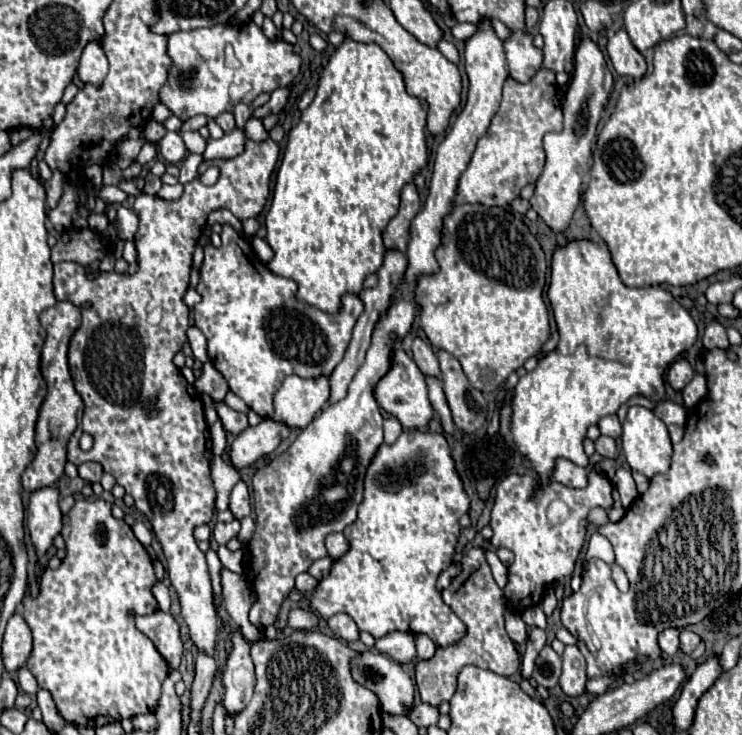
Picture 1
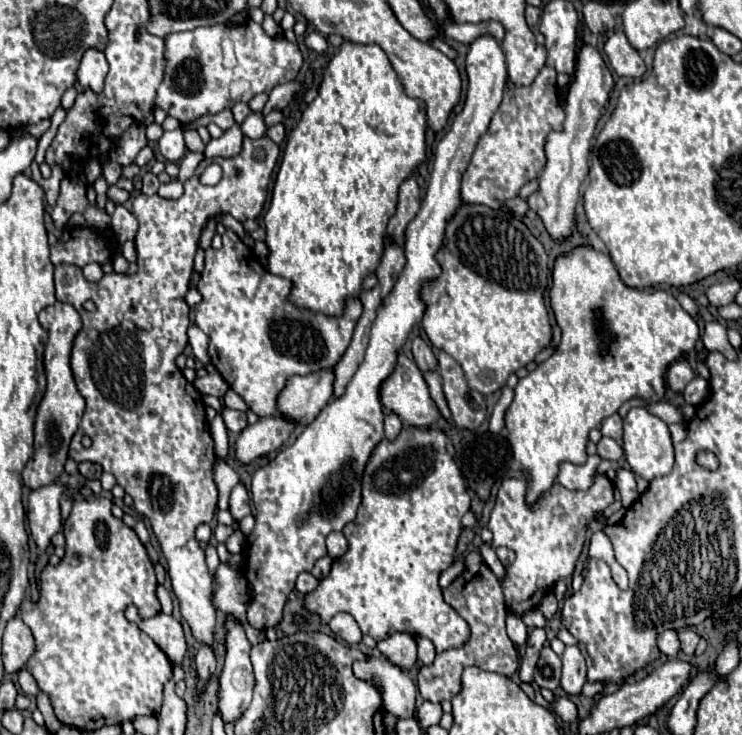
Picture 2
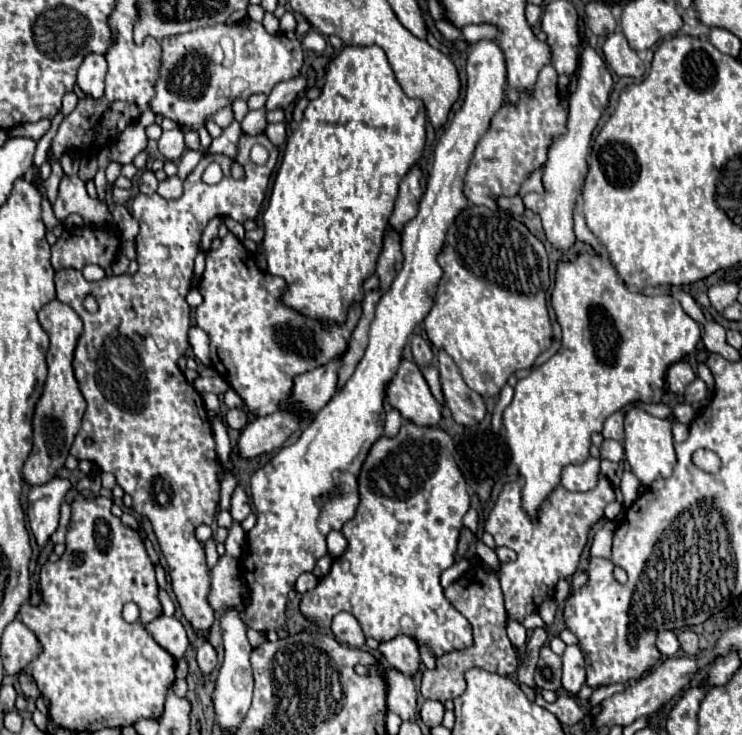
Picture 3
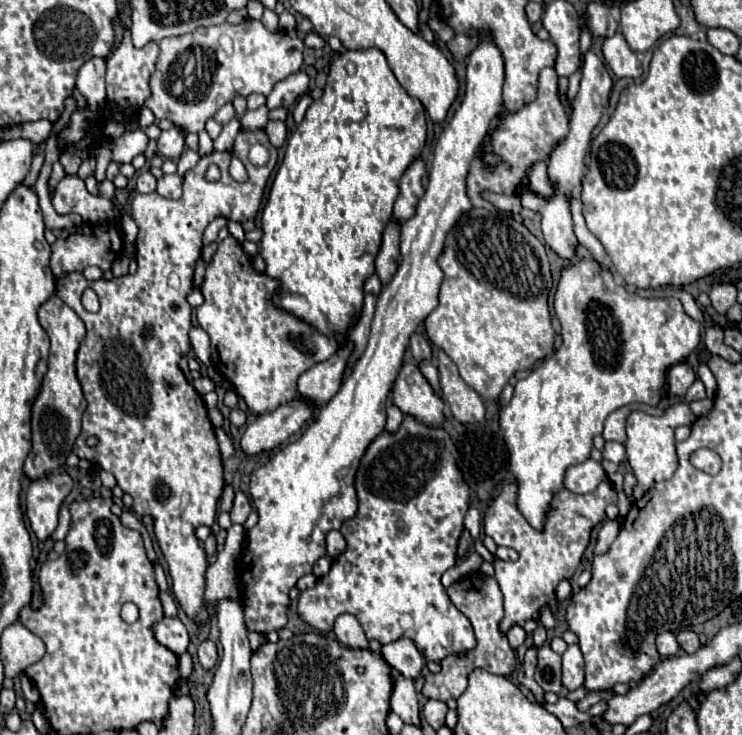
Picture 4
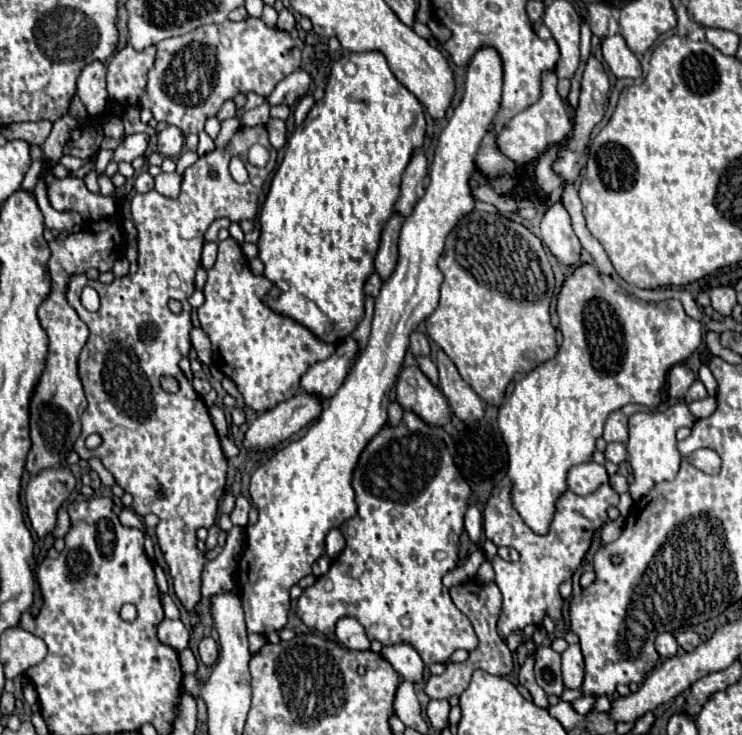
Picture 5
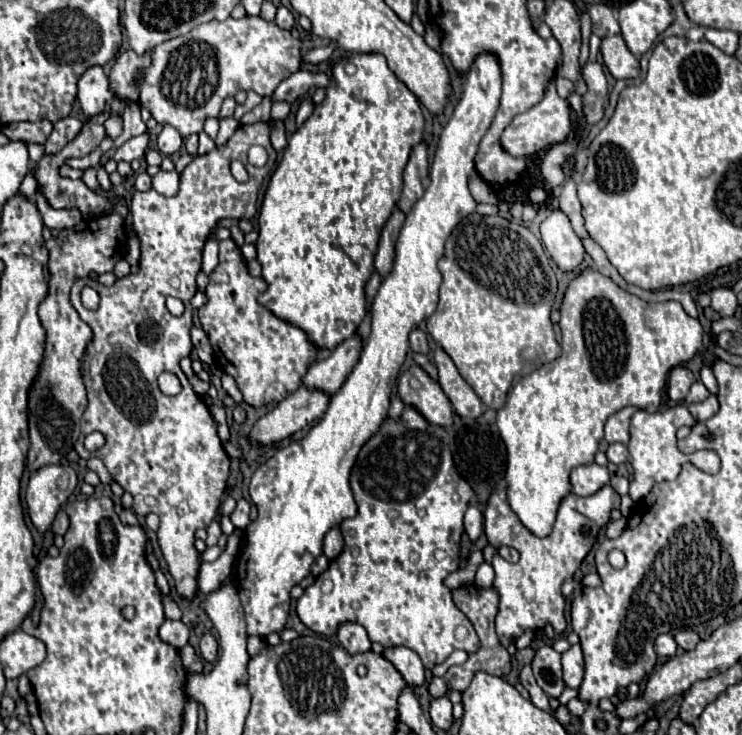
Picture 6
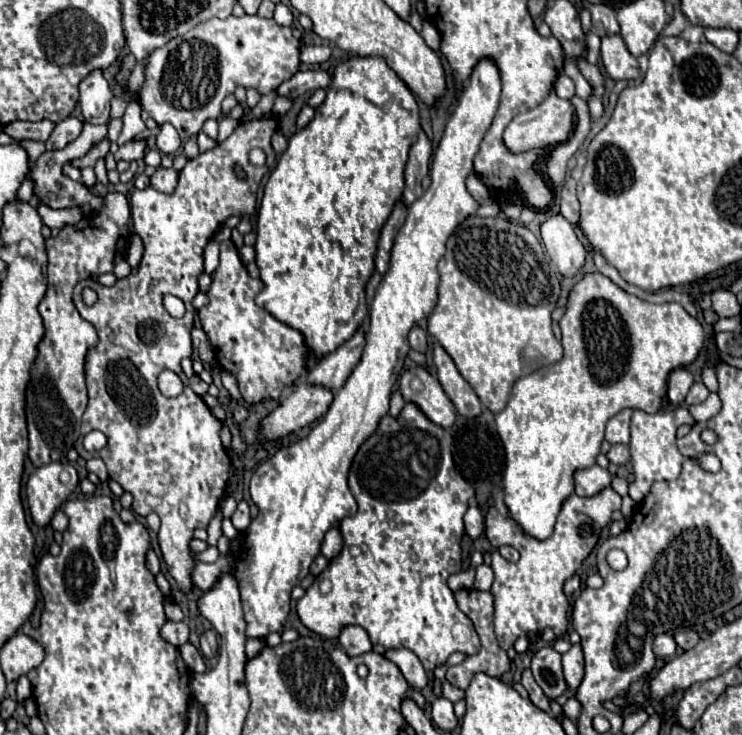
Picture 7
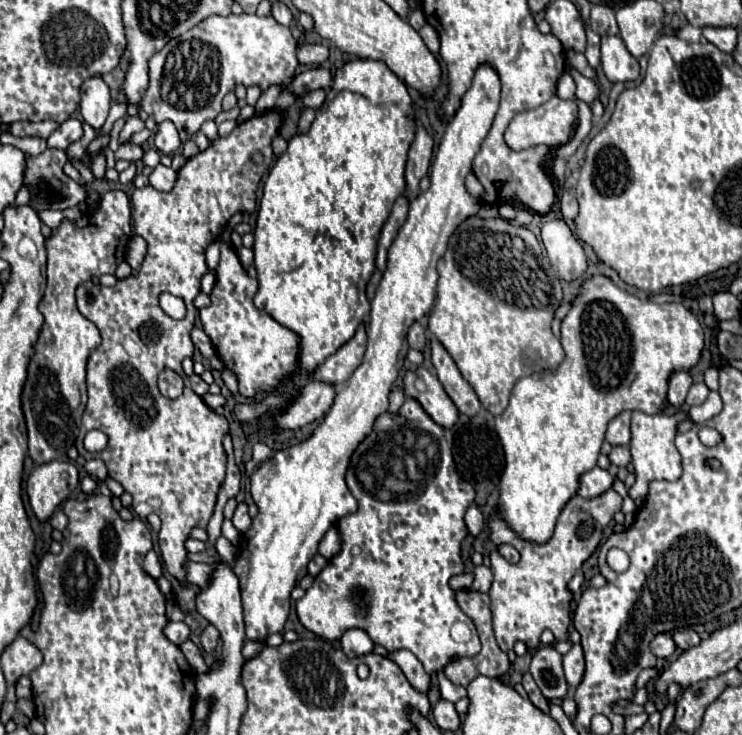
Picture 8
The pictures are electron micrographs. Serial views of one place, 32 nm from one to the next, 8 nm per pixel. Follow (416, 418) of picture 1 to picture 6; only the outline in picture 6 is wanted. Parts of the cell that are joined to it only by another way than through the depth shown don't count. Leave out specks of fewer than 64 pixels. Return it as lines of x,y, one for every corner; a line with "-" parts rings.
418,366
408,368
398,378
398,396
402,398
404,406
412,406
418,410
430,424
448,426
452,424
454,412
450,400
424,370

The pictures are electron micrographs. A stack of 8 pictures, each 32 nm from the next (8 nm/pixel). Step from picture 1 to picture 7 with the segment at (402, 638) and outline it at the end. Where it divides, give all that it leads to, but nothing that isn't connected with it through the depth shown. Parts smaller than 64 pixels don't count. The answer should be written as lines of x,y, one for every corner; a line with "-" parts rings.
392,648
392,650
386,650
384,656
400,668
400,672
404,674
404,678
412,688
422,690
428,684
426,670
418,660
418,656
414,656
414,652
406,652
406,648

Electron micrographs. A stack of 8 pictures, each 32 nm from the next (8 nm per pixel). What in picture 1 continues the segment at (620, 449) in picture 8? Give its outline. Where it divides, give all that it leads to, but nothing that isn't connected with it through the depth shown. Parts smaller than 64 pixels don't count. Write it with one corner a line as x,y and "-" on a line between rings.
600,436
600,438
594,442
594,446
596,446
596,452
598,452
600,456
606,456
606,458
616,458
616,456
618,456
614,438
610,438
610,436

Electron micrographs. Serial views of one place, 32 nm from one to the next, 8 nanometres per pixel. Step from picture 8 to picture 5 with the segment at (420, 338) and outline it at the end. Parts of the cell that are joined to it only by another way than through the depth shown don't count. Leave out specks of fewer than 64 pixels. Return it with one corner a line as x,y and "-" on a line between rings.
414,332
414,334
410,336
410,350
412,350
414,358
418,358
418,356
430,356
428,338
426,338
422,332

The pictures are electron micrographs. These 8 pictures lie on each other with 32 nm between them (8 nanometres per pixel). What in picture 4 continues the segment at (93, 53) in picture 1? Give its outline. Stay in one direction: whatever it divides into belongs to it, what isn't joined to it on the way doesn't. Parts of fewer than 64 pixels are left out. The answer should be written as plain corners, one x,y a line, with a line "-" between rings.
98,56
86,60
78,72
76,88
92,108
98,108
106,98
104,74
106,74
106,60

